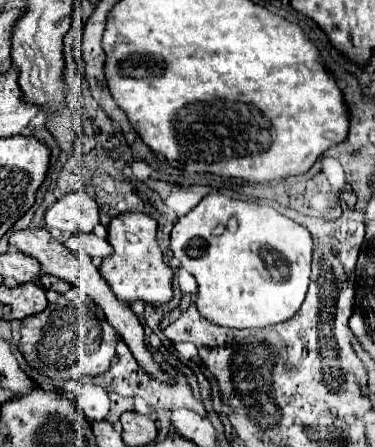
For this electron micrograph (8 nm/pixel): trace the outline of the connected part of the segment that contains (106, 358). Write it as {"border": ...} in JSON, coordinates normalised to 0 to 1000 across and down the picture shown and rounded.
{"border":[[[160,664],[155,678],[128,678],[128,687],[91,709],[69,709],[53,727],[53,763],[48,781],[64,794],[64,803],[101,826],[112,839],[133,848],[208,848],[213,839],[267,839],[293,826],[299,803],[309,799],[309,767],[315,749],[304,732],[283,718],[267,687],[235,687],[229,696],[208,696],[181,669]]]}

